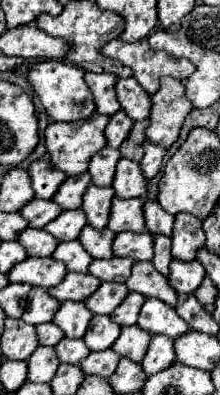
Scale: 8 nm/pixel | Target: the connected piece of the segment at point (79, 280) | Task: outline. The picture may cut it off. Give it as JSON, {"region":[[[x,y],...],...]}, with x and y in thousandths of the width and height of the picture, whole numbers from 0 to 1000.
{"region":[[[305,689],[295,709],[277,719],[259,719],[259,729],[232,729],[232,749],[250,749],[268,765],[295,759],[341,759],[341,765],[377,765],[395,759],[450,724],[459,714],[414,699],[414,694],[359,694],[359,689]]]}

